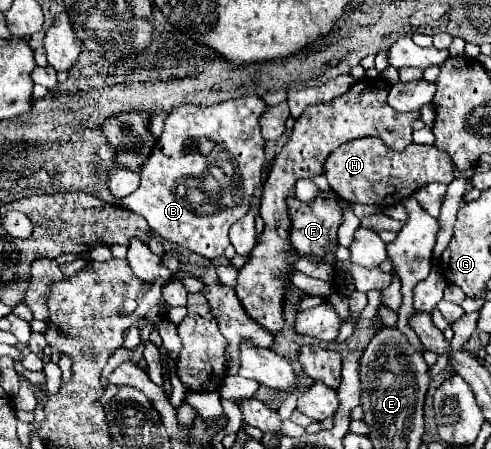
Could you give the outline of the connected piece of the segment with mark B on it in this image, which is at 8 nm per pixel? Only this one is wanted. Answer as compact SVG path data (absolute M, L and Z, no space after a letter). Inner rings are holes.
M240 97L234 101L226 101L210 107L196 105L180 105L176 107L168 119L164 133L160 135L150 159L142 165L142 181L140 187L122 199L122 207L142 215L150 229L158 233L162 239L172 241L188 251L200 253L206 259L222 257L224 249L230 245L228 231L230 227L242 219L242 215L250 209L250 199L254 197L256 187L262 183L262 167L264 167L264 137L260 133L260 117L266 113L268 103L260 97ZM182 165L208 165L198 177L182 177Z

